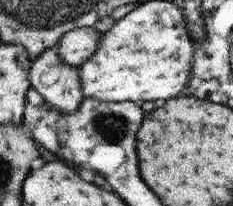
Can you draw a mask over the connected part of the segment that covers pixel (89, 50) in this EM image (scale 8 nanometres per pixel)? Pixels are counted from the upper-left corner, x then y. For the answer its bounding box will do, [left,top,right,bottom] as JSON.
[56,27,102,67]

